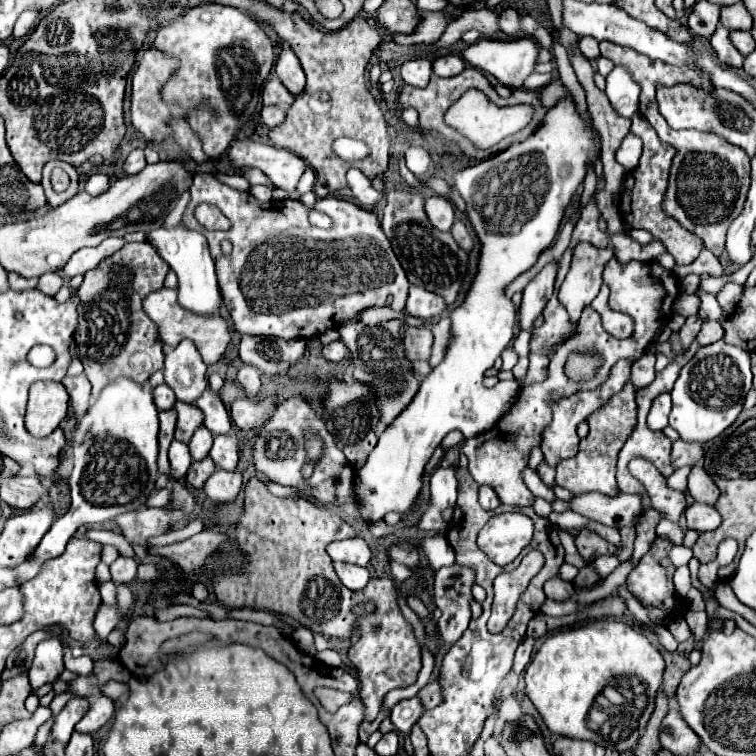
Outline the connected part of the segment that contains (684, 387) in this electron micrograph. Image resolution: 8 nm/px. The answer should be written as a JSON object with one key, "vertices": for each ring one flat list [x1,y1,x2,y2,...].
{"vertices":[[723,339,713,345,699,347,691,361,685,363,671,391,673,411,669,415,669,425,683,441,707,443,721,435,737,419,743,409,741,405,745,403,745,395,751,389,749,363,751,359,747,351,727,345]]}

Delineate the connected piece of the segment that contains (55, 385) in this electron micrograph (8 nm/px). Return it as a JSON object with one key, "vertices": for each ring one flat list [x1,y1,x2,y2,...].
{"vertices":[[35,381,29,389,27,431,35,437,47,437,65,419,67,407,69,395,59,381]]}

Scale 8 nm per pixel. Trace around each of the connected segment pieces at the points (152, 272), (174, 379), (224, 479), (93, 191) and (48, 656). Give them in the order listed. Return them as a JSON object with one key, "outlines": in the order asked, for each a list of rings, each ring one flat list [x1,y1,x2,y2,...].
{"outlines":[[[141,241,125,243,125,247,85,273,85,279,77,289,81,303,75,349,85,367,85,375,93,385,93,397,117,377,131,377,143,385,155,371,163,369,161,341,155,323,149,321,143,311,143,299,151,291,163,287,167,271,169,265,155,253,155,247,149,241]],[[183,339,175,349,165,353,163,373,165,373,165,383,175,391,177,399,183,401,183,403,195,403,209,385,207,383,207,365,201,361,193,341,189,341,189,339]],[[217,469,205,483,203,491,207,493,209,499,213,499,215,503,233,503,235,497,239,495,241,491,241,473,239,471,223,471,223,469]],[[93,173,89,175,89,179,85,181,85,191,91,197,97,197,101,193,105,193,109,189,109,177,105,173]],[[51,637,37,645,33,665,29,669,29,681,33,689,43,687,45,683,55,683,63,673,63,647,61,641]]]}

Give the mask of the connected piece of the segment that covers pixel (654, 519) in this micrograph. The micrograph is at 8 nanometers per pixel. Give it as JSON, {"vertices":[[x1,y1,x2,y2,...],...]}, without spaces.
{"vertices":[[645,511,637,523,637,537,635,537,635,551,633,551,633,559,635,563,639,561,639,557,643,553,647,553,651,549,651,543,655,541,655,525,661,521,661,513,657,511]]}

